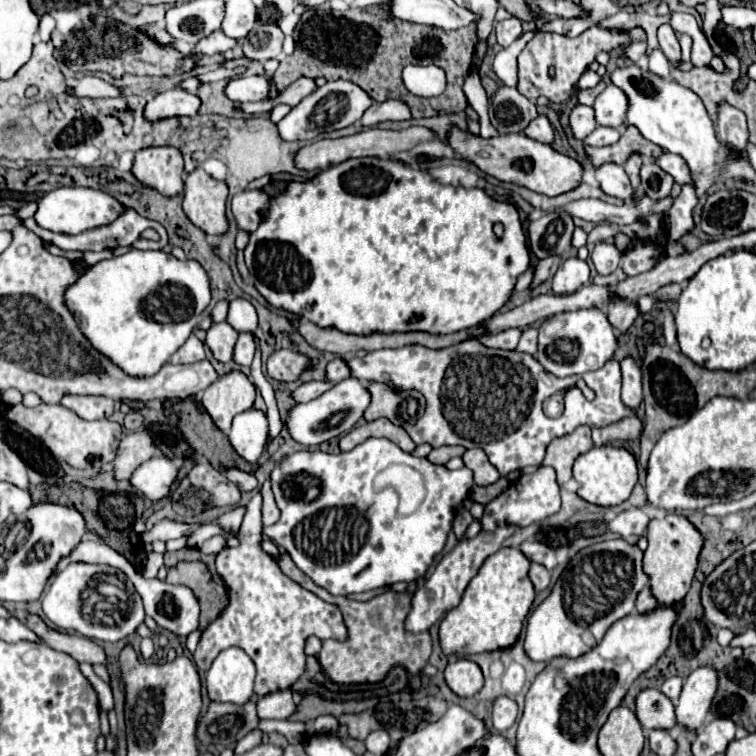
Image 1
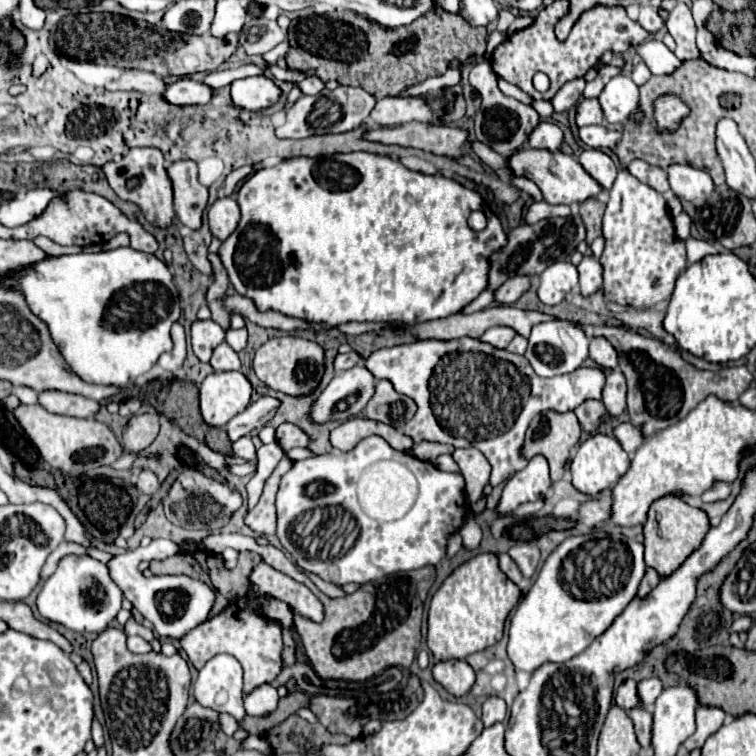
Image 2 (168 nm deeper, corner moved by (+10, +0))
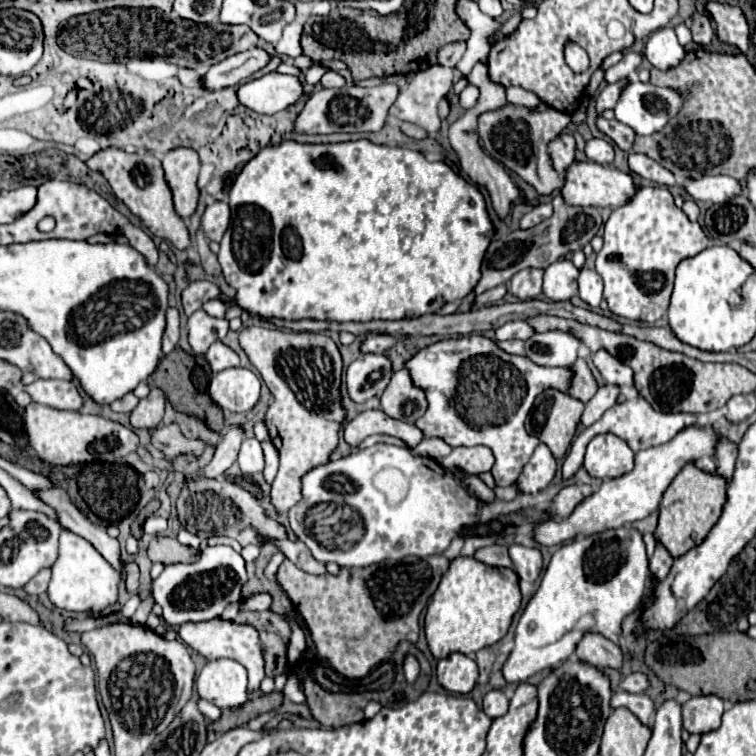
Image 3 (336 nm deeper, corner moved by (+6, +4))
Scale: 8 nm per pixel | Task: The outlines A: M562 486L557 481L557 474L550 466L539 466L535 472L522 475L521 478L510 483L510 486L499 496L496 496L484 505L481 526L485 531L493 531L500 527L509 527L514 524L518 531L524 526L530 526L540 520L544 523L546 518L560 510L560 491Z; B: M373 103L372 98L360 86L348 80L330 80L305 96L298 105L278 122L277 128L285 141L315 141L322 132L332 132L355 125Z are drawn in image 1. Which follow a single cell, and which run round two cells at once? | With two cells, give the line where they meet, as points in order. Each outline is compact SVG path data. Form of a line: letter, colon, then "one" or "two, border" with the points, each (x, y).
A: one
B: one

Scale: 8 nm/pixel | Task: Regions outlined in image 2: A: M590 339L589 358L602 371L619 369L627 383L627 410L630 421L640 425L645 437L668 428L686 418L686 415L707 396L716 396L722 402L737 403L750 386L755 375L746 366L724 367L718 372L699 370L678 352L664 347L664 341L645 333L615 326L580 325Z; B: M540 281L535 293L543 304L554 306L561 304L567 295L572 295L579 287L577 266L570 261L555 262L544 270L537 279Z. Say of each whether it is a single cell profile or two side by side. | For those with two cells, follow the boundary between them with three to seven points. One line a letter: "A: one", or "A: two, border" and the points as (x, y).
A: two, border (590, 339), (595, 336), (604, 337), (616, 352), (618, 367)
B: one

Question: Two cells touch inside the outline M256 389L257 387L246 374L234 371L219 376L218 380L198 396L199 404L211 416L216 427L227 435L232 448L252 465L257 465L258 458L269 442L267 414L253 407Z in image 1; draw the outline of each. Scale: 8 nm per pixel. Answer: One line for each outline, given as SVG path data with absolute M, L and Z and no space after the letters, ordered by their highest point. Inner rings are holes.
M229 372L219 376L218 380L202 391L198 401L216 427L227 435L233 418L253 408L256 389L253 381L243 372Z
M253 407L233 418L227 438L241 458L257 465L269 442L268 426L267 414Z

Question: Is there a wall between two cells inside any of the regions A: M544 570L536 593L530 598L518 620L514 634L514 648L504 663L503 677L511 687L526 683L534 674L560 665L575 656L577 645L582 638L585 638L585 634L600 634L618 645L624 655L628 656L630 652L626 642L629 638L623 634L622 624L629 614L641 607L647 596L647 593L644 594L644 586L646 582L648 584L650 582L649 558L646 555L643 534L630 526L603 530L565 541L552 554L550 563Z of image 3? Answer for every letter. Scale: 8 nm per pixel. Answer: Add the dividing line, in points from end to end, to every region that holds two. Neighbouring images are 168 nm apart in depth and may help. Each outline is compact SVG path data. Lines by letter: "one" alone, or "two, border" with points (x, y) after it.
A: one

